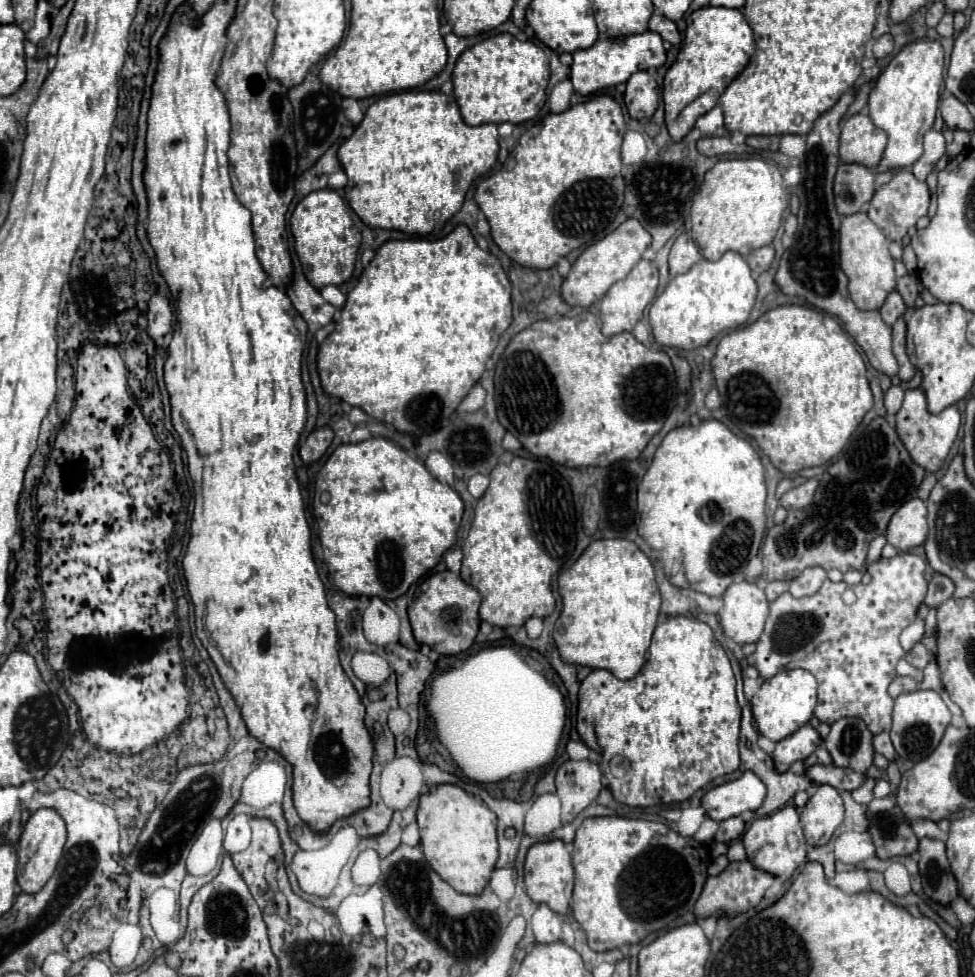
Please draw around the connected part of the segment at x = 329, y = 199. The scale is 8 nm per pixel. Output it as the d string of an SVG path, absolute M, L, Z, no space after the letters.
M325 188L303 197L291 215L291 233L295 253L315 289L341 285L353 275L357 251L361 246L361 231L353 226L347 205L337 191Z

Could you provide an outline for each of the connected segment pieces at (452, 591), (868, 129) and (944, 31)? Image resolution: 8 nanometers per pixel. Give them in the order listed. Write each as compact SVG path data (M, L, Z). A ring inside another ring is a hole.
M451 571L433 573L418 586L415 599L408 610L413 637L417 643L431 647L439 655L455 656L461 651L467 651L479 631L479 607L479 591L467 585L459 575Z
M857 113L843 123L839 157L843 163L861 163L875 169L887 147L887 133L877 129L873 121Z
M945 13L943 15L943 19L939 21L939 25L937 25L937 33L941 35L941 37L951 37L953 35L953 13Z

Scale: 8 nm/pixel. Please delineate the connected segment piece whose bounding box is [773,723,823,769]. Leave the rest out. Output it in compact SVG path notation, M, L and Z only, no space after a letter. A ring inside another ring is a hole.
M807 723L799 731L795 731L793 735L789 735L777 743L775 753L773 753L775 765L779 765L779 769L789 769L791 763L805 761L821 743L823 743L823 739L817 733L817 729Z

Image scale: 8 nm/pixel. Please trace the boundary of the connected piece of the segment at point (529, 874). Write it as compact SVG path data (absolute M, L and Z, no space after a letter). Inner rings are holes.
M545 841L545 843L535 843L525 861L525 889L531 901L535 903L545 903L551 907L555 913L565 915L569 911L571 903L571 893L573 893L573 865L571 865L571 855L565 849L563 841Z

